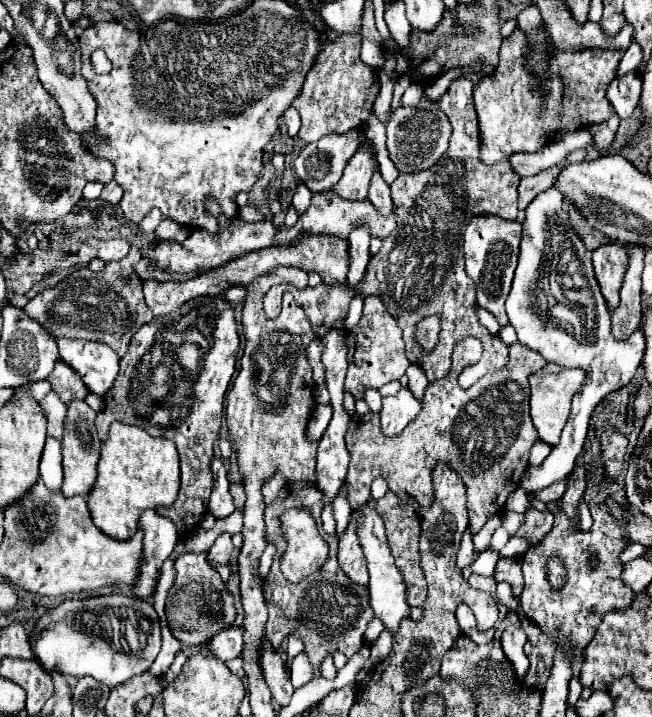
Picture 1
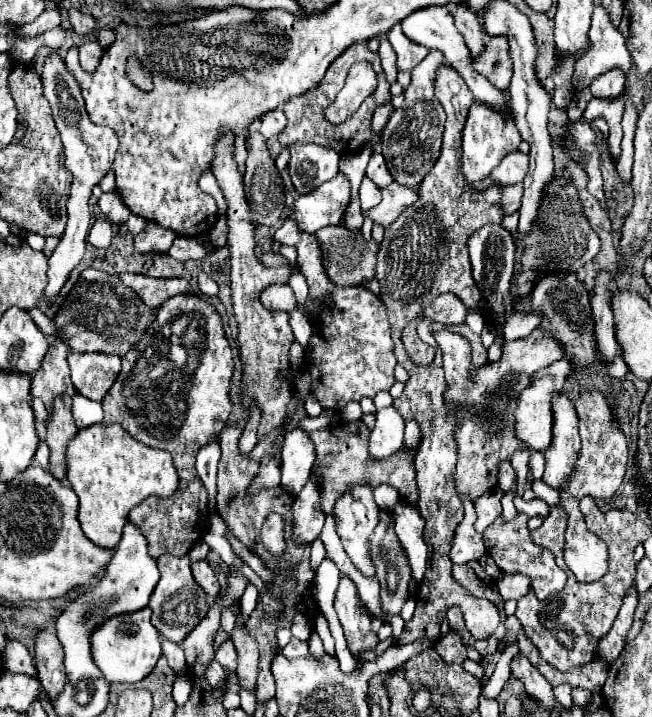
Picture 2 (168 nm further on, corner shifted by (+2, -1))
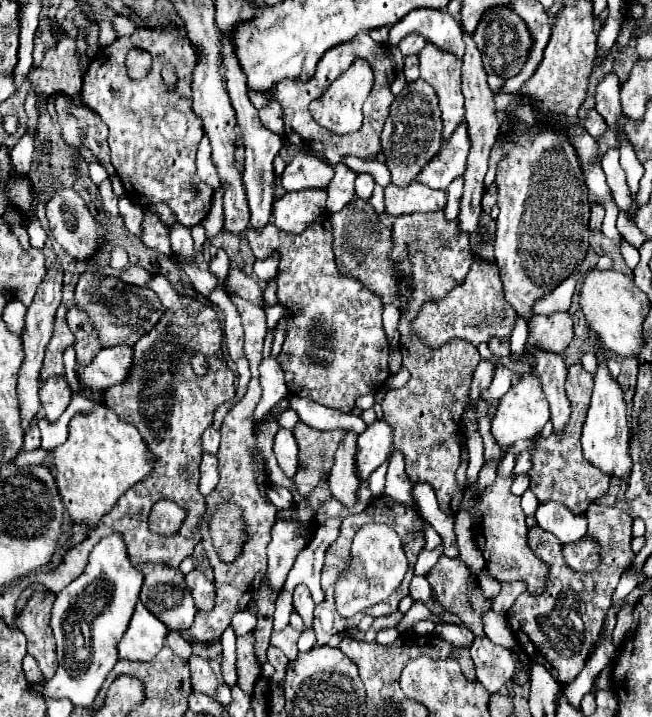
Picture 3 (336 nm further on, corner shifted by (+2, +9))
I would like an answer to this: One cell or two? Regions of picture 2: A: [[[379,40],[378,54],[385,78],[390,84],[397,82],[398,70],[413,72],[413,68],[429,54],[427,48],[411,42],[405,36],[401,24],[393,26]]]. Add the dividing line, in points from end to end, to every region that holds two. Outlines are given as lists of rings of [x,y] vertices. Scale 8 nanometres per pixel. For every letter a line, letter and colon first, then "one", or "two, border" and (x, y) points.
A: two, border (386, 35), (386, 39), (396, 55), (396, 66), (398, 69)

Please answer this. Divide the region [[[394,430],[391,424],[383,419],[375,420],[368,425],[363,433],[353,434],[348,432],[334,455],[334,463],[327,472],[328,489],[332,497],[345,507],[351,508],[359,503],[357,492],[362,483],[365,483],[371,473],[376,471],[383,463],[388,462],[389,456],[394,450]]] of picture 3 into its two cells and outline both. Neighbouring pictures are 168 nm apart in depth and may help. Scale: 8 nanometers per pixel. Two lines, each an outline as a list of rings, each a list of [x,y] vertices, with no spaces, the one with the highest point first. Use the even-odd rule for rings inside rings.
[[[383,419],[375,420],[363,433],[358,434],[356,462],[359,477],[366,482],[373,471],[388,462],[394,450],[394,430],[391,424]]]
[[[348,432],[334,455],[334,463],[327,472],[328,489],[332,497],[345,507],[351,508],[359,503],[357,492],[362,478],[358,474],[356,462],[358,434]]]

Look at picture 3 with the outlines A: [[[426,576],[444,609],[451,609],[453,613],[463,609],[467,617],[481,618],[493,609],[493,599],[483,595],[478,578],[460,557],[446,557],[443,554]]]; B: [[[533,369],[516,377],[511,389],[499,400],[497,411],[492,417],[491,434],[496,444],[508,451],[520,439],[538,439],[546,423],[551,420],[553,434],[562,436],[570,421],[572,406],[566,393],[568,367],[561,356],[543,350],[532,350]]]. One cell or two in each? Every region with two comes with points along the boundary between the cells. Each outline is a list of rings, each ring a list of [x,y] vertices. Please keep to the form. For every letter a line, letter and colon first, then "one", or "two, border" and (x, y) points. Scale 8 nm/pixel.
A: one
B: two, border (534, 369), (548, 404), (550, 419)

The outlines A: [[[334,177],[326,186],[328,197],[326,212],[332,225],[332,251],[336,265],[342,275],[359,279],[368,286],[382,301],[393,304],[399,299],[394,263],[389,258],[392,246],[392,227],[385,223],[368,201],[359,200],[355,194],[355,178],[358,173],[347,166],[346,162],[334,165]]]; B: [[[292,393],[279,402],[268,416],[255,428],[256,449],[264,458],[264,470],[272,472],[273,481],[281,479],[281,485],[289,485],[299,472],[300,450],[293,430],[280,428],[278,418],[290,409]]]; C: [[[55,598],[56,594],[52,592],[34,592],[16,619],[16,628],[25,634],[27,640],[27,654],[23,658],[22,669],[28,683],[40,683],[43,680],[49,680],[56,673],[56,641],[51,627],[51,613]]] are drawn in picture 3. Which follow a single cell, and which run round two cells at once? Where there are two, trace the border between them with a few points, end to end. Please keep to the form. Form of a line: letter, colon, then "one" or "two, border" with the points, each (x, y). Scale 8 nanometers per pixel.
A: two, border (355, 195), (352, 201), (329, 215)
B: two, border (279, 427), (273, 439), (273, 454), (278, 466), (288, 479)
C: two, border (27, 654), (37, 663), (39, 672), (44, 679)

